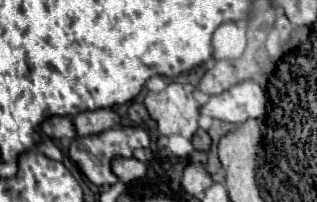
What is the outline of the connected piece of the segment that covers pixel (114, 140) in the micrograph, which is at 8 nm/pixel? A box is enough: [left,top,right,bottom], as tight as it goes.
[69,126,149,186]

